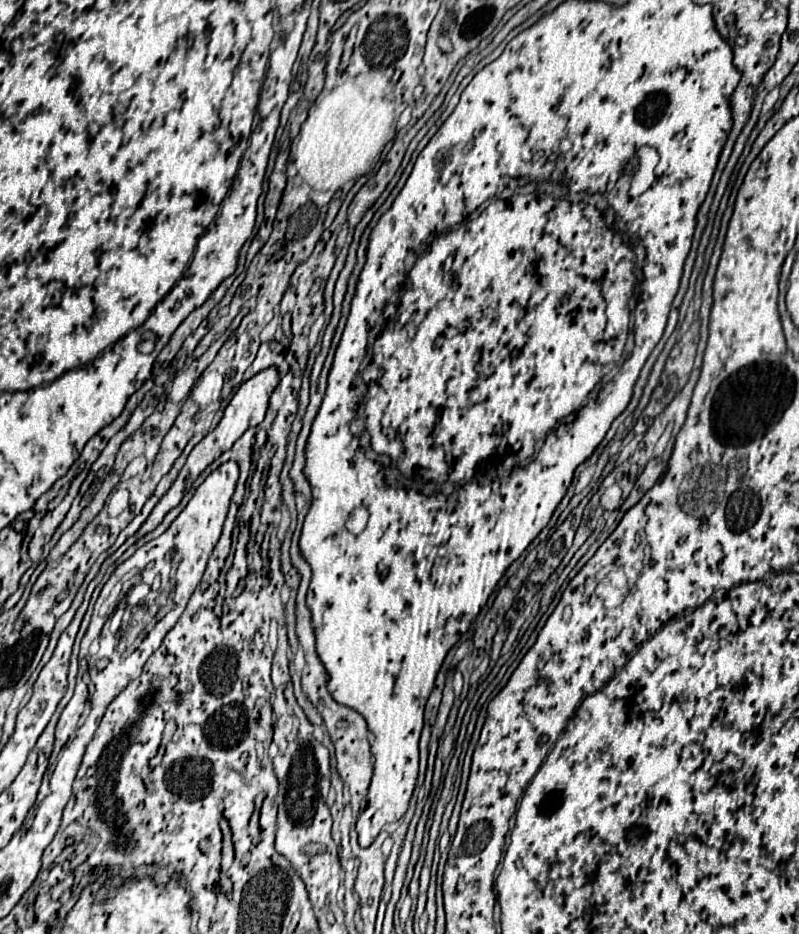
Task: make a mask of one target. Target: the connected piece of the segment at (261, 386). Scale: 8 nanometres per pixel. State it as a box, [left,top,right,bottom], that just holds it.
[145,365,279,529]

